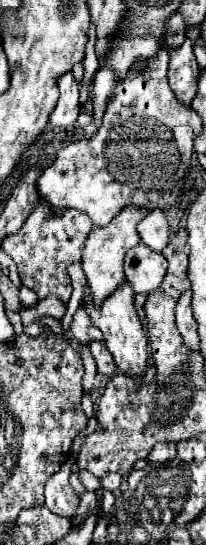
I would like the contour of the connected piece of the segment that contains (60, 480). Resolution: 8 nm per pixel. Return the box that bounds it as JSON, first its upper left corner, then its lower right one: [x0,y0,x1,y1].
[45,458,79,518]

